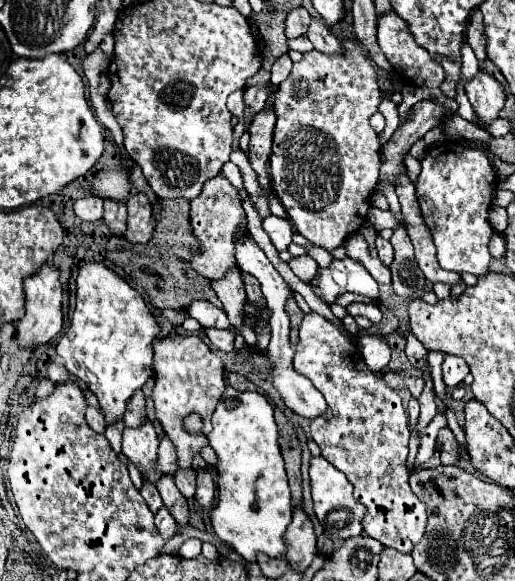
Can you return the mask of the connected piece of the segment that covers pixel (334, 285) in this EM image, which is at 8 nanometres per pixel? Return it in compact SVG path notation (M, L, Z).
M351 258L333 260L327 268L317 270L317 296L327 306L333 306L337 296L345 292L379 298L379 284L359 262Z

